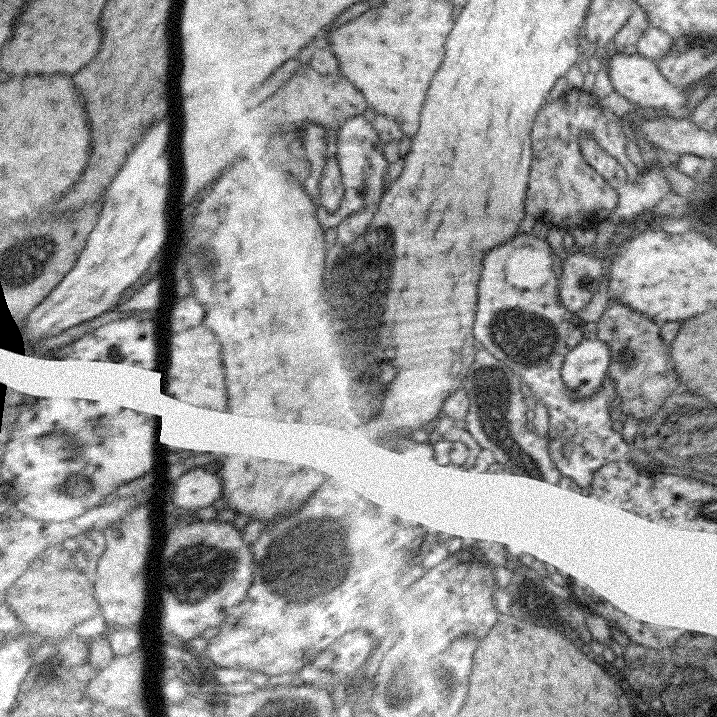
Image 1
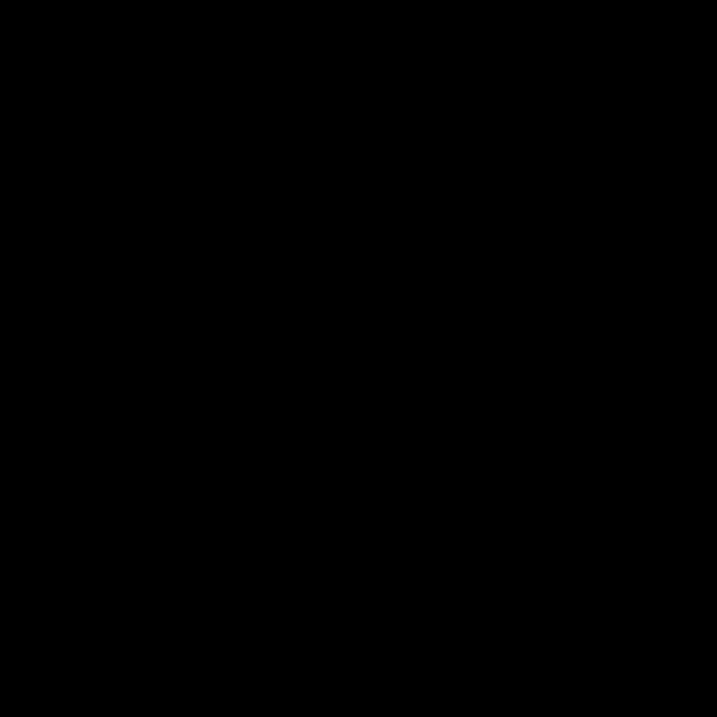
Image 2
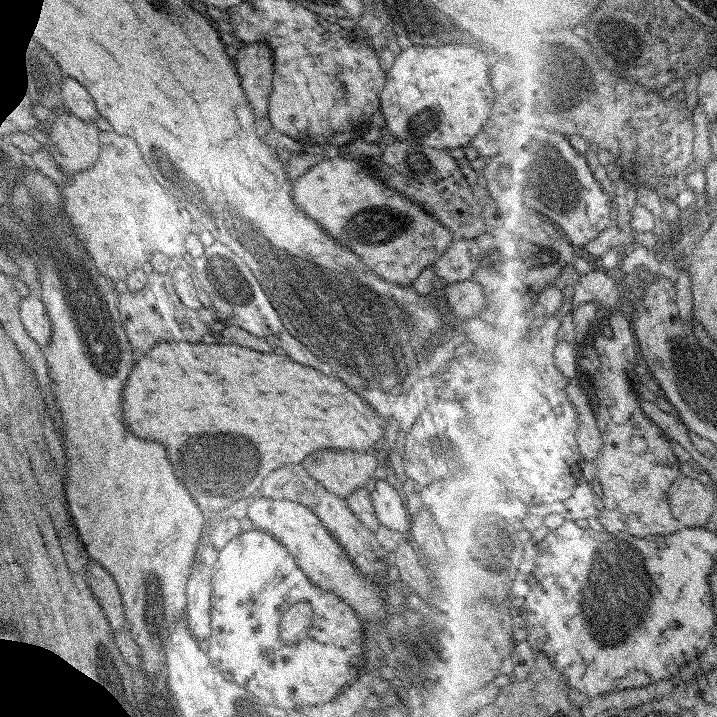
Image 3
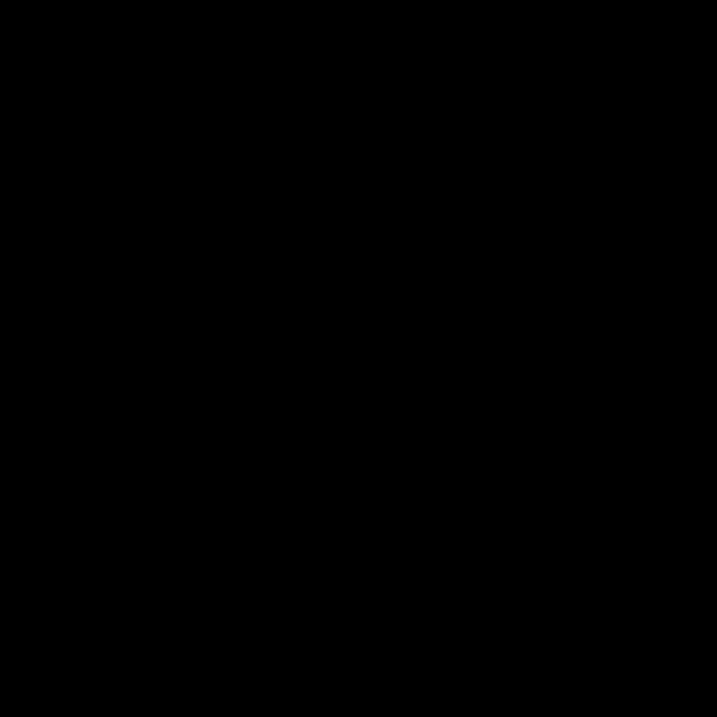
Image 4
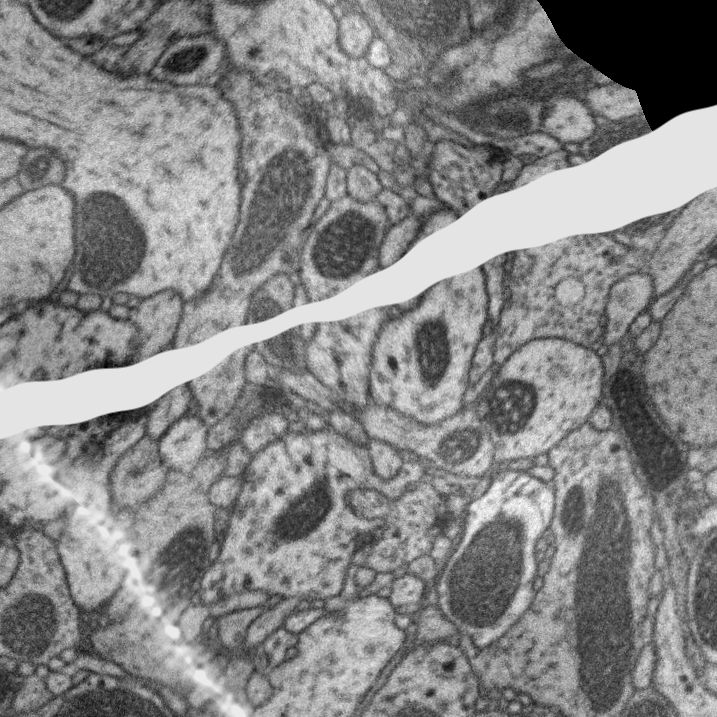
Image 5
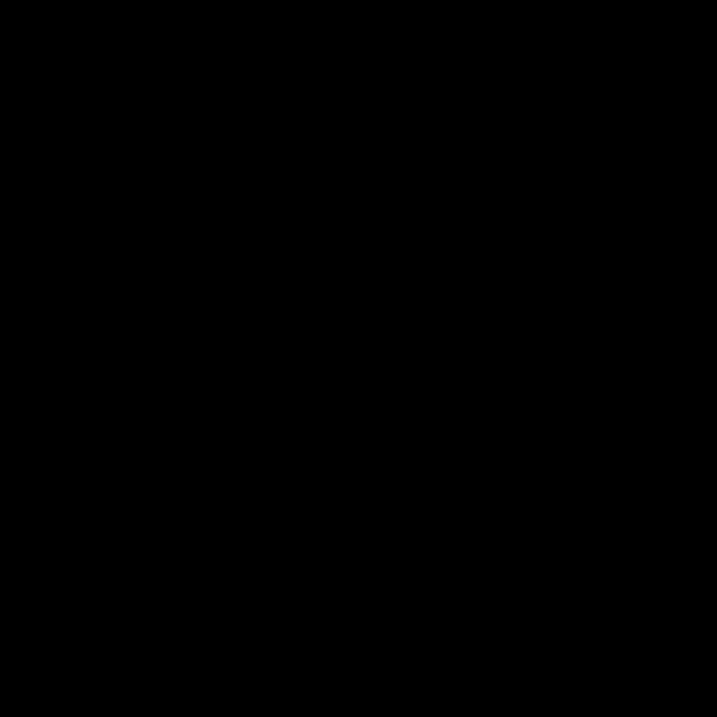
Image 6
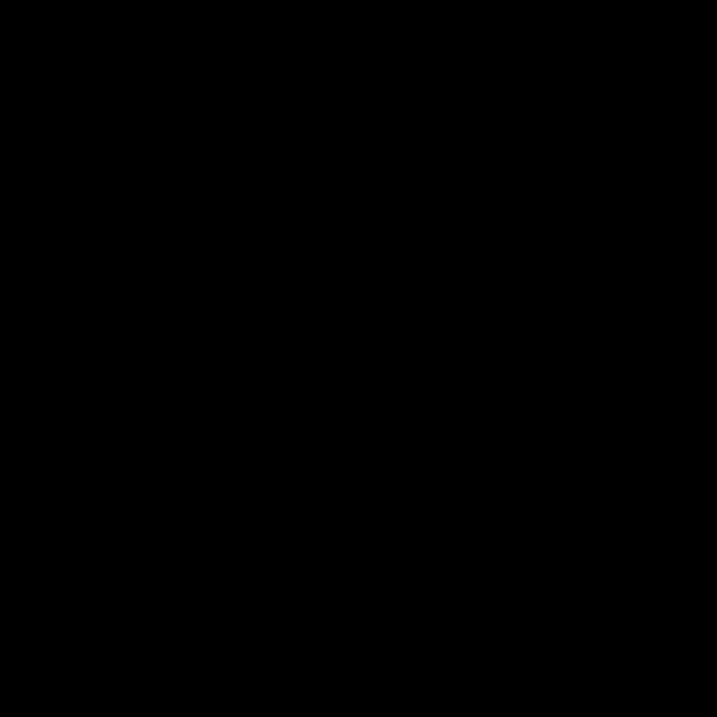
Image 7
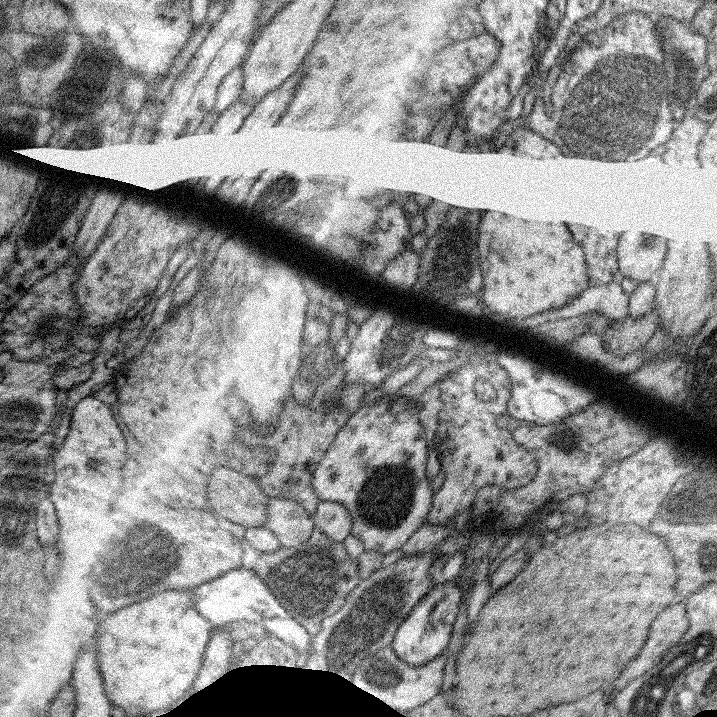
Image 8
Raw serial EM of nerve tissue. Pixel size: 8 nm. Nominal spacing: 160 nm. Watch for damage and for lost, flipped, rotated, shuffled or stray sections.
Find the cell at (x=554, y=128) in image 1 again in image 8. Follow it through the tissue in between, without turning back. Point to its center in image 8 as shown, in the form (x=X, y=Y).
(x=611, y=109)

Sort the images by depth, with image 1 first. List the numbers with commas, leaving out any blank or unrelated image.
1, 3, 5, 8

